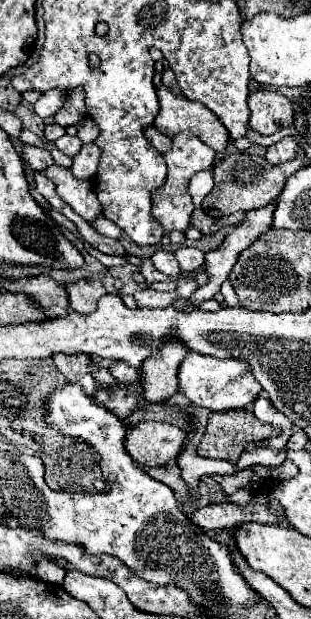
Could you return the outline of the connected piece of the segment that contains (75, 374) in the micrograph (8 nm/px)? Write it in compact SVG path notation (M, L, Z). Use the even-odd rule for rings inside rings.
M55 353L51 359L57 365L57 369L65 375L65 379L69 383L77 383L77 385L83 387L85 395L93 395L99 389L97 381L89 375L89 367L95 367L95 369L99 369L99 367L87 355Z

